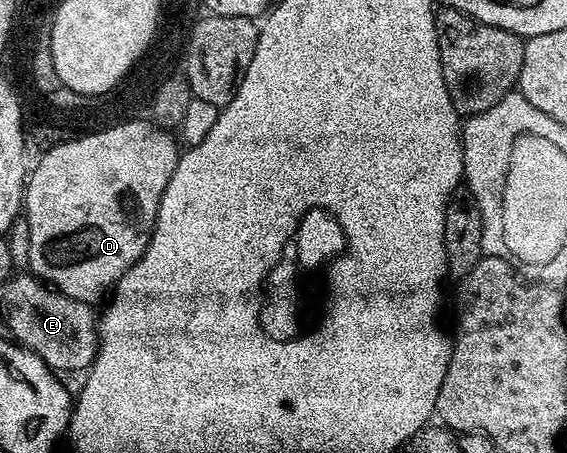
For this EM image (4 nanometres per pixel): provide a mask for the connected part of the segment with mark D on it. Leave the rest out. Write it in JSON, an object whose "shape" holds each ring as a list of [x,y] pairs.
{"shape":[[[122,120],[116,126],[108,127],[107,130],[98,130],[95,134],[84,135],[83,138],[74,136],[69,142],[60,143],[59,146],[45,151],[41,157],[42,159],[35,166],[33,163],[32,169],[29,171],[24,199],[24,215],[27,218],[31,237],[29,273],[36,278],[41,278],[43,282],[54,287],[55,290],[59,290],[61,294],[72,300],[80,300],[91,304],[97,304],[98,301],[101,303],[118,285],[118,281],[138,263],[140,256],[144,256],[144,252],[148,248],[150,237],[154,231],[154,221],[158,219],[158,209],[162,203],[164,190],[168,188],[168,182],[172,180],[172,172],[176,168],[180,157],[179,143],[174,136],[160,134],[158,127],[155,130],[149,130],[149,126],[143,124],[135,125],[132,123],[128,126]]]}

